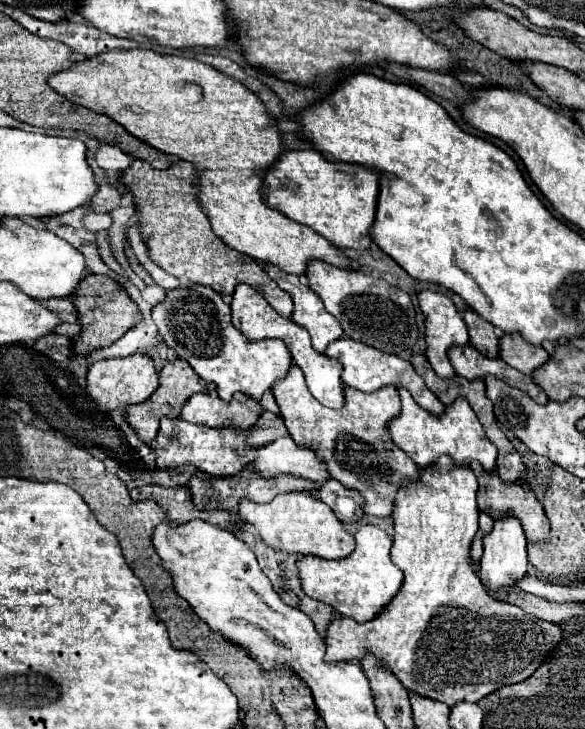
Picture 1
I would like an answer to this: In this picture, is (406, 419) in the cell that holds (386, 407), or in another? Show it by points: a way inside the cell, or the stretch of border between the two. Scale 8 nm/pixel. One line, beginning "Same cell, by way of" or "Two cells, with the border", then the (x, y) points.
Two cells, with the border (397, 387), (401, 399), (401, 412), (389, 422), (389, 434), (394, 445), (397, 445), (420, 469)

